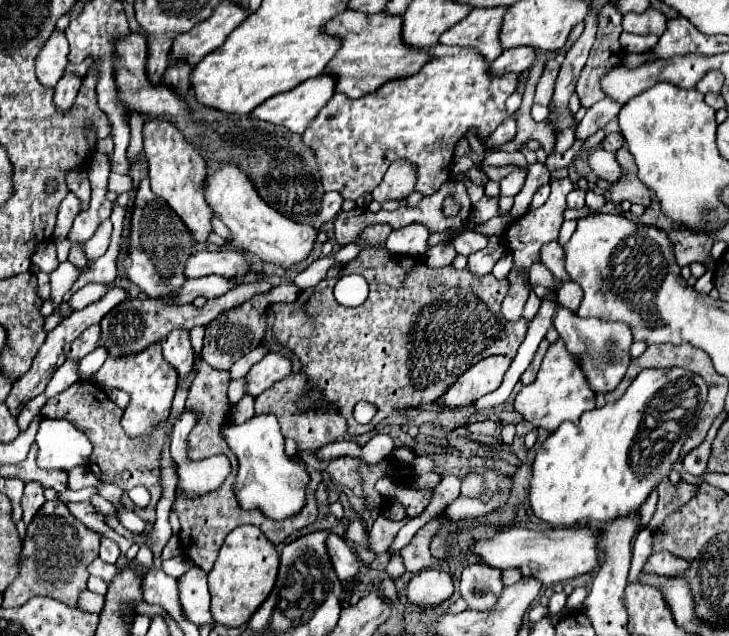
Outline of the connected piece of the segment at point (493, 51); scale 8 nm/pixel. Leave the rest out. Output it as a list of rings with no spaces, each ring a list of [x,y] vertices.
[[[471,10],[465,20],[441,34],[439,42],[445,46],[475,48],[487,62],[501,54],[499,26],[505,10]]]

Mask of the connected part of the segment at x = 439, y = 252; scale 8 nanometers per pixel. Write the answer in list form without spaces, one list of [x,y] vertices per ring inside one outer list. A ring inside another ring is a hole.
[[[439,242],[437,246],[429,248],[425,254],[423,254],[423,260],[427,266],[431,268],[441,268],[441,266],[449,266],[455,258],[455,248],[451,242]]]

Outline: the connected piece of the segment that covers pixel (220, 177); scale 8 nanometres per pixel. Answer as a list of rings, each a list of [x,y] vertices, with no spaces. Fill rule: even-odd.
[[[217,166],[217,170],[211,170],[205,180],[205,198],[213,212],[231,230],[231,244],[245,252],[257,254],[265,262],[287,270],[303,262],[315,246],[317,230],[309,224],[287,220],[283,214],[261,202],[261,198],[257,198],[257,190],[253,190],[253,182],[249,182],[249,178],[245,178],[237,166]]]

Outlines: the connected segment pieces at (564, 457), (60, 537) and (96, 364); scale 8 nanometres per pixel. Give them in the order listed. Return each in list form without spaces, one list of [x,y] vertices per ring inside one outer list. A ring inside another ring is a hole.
[[[643,370],[619,402],[585,412],[577,426],[573,422],[563,422],[535,452],[529,480],[529,506],[533,514],[553,526],[585,526],[589,522],[607,522],[639,510],[649,492],[669,476],[671,464],[679,458],[685,438],[697,424],[705,394],[707,384],[703,378],[689,374],[687,370]]]
[[[45,502],[27,526],[27,538],[21,550],[21,574],[5,590],[3,608],[23,606],[33,596],[49,596],[67,606],[75,606],[79,592],[87,588],[87,566],[99,556],[99,540],[93,530],[73,520],[65,504]]]
[[[97,346],[91,354],[87,354],[81,362],[79,362],[79,374],[81,374],[81,378],[85,378],[85,380],[91,380],[91,376],[93,376],[93,372],[97,372],[101,366],[103,366],[103,362],[107,360],[107,350],[103,348],[103,346]]]

